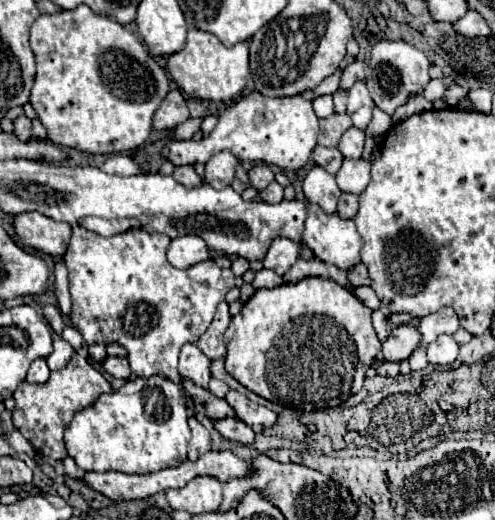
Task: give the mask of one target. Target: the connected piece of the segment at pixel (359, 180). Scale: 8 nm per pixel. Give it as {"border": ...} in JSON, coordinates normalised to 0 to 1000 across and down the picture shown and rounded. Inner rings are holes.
{"border":[[[693,308],[693,319],[677,335],[681,358],[693,369],[709,373],[729,373],[737,358],[745,354],[745,323],[749,315],[741,308]]]}

